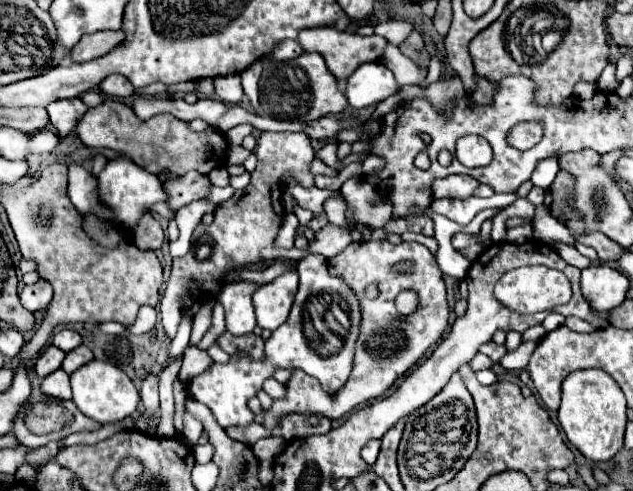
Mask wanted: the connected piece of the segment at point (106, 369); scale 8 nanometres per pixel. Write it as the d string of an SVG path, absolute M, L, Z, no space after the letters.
M91 360L89 364L85 364L77 372L73 372L71 388L73 388L73 402L77 404L77 408L85 416L97 420L99 424L123 420L123 418L131 416L139 404L139 392L135 388L135 384L131 382L131 378L121 368L117 368L109 362L101 362L101 360Z

